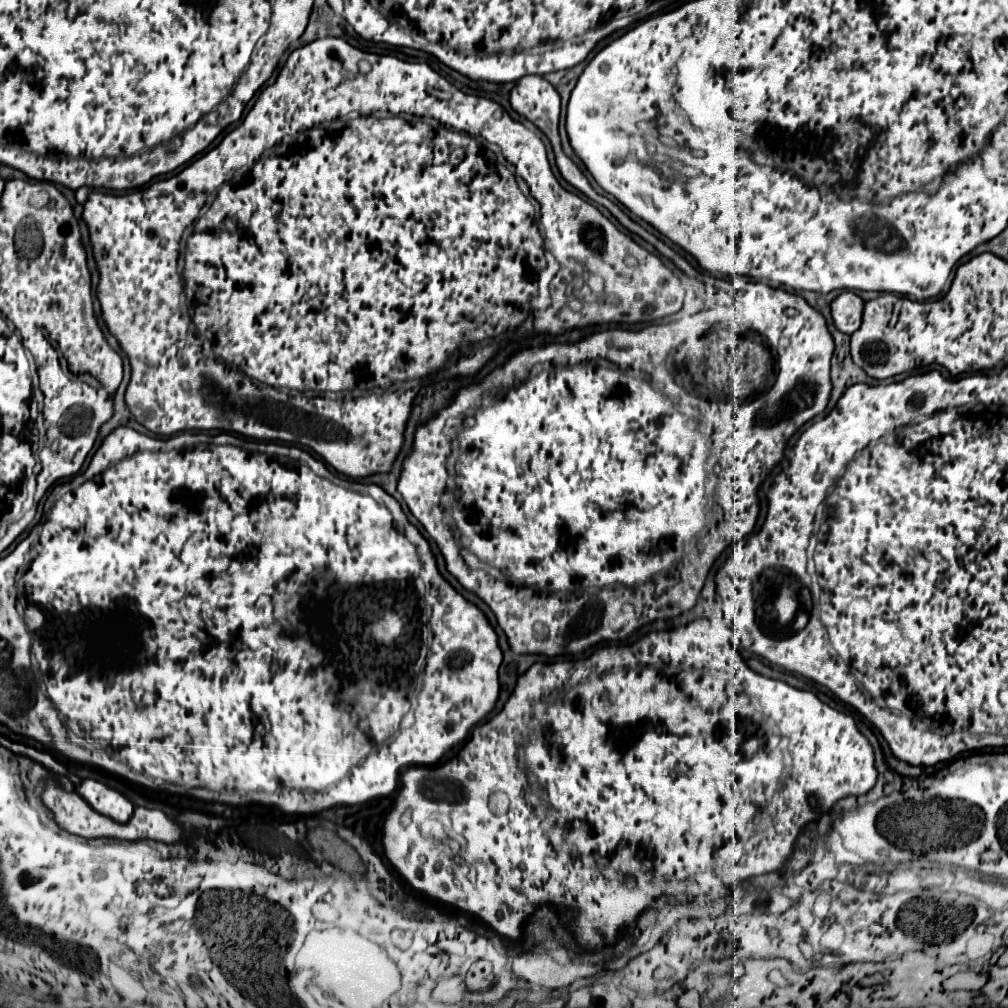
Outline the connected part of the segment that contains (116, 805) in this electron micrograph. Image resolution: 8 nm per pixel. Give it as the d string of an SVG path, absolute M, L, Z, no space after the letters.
M86 778L76 786L76 792L102 816L108 816L116 822L128 822L134 814L134 804L124 798L114 788L108 788L106 784Z

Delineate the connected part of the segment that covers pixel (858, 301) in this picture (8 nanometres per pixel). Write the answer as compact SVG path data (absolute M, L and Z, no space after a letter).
M842 292L832 302L832 318L840 332L854 334L862 324L862 312L864 312L864 300L854 292Z

